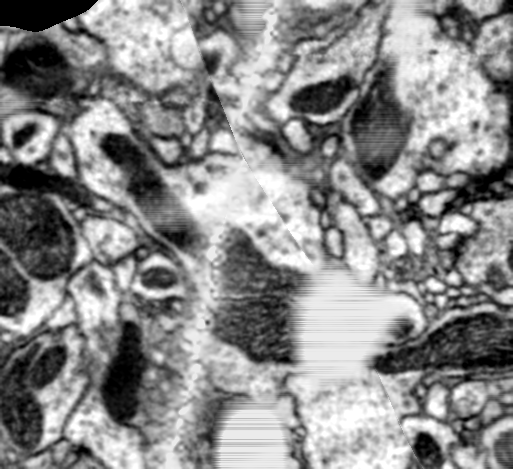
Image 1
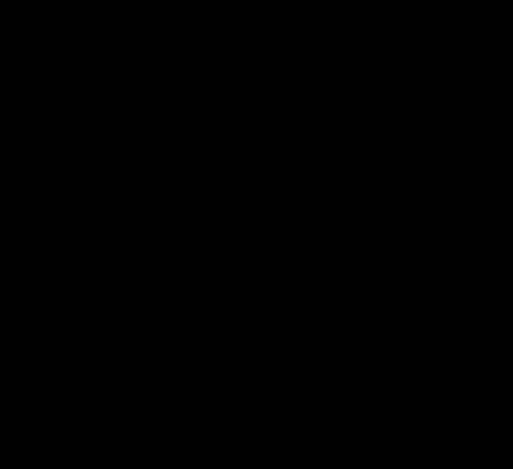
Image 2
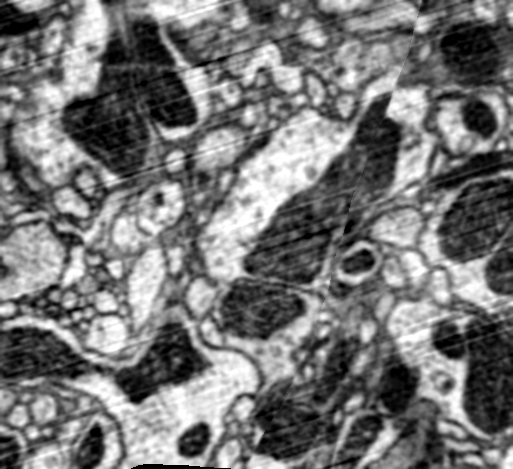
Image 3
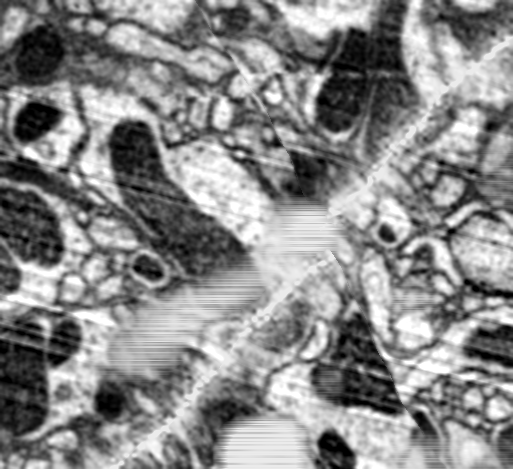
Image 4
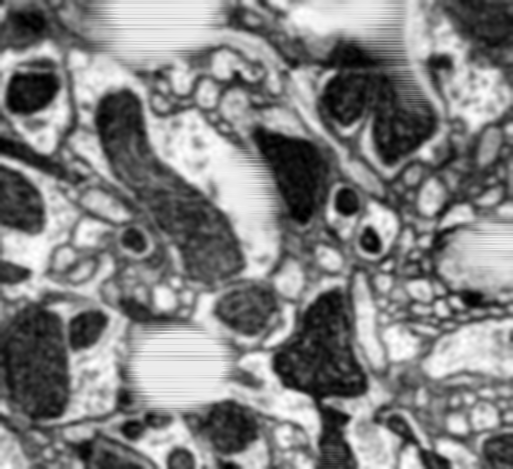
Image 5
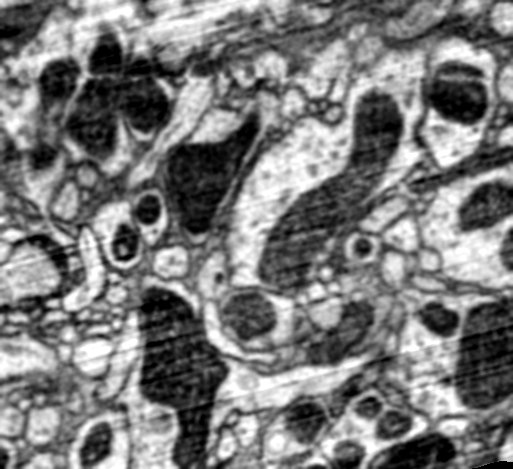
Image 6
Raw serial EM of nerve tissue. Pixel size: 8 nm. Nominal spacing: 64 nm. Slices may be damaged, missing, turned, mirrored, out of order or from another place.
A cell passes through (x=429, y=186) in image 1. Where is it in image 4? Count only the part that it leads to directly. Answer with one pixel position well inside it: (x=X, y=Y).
(x=431, y=169)

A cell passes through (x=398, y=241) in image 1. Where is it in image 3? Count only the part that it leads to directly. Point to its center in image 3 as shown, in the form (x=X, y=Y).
(x=115, y=269)

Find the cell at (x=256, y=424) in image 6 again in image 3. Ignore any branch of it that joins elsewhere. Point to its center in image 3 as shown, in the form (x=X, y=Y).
(x=243, y=407)

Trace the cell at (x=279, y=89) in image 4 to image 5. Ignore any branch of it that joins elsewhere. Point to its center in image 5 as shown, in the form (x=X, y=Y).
(x=273, y=83)

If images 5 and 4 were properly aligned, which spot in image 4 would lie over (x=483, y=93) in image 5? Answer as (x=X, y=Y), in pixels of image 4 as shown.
(x=499, y=81)

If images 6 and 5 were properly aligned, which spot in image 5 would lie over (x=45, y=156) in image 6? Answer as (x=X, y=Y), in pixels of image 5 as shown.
(x=451, y=148)

